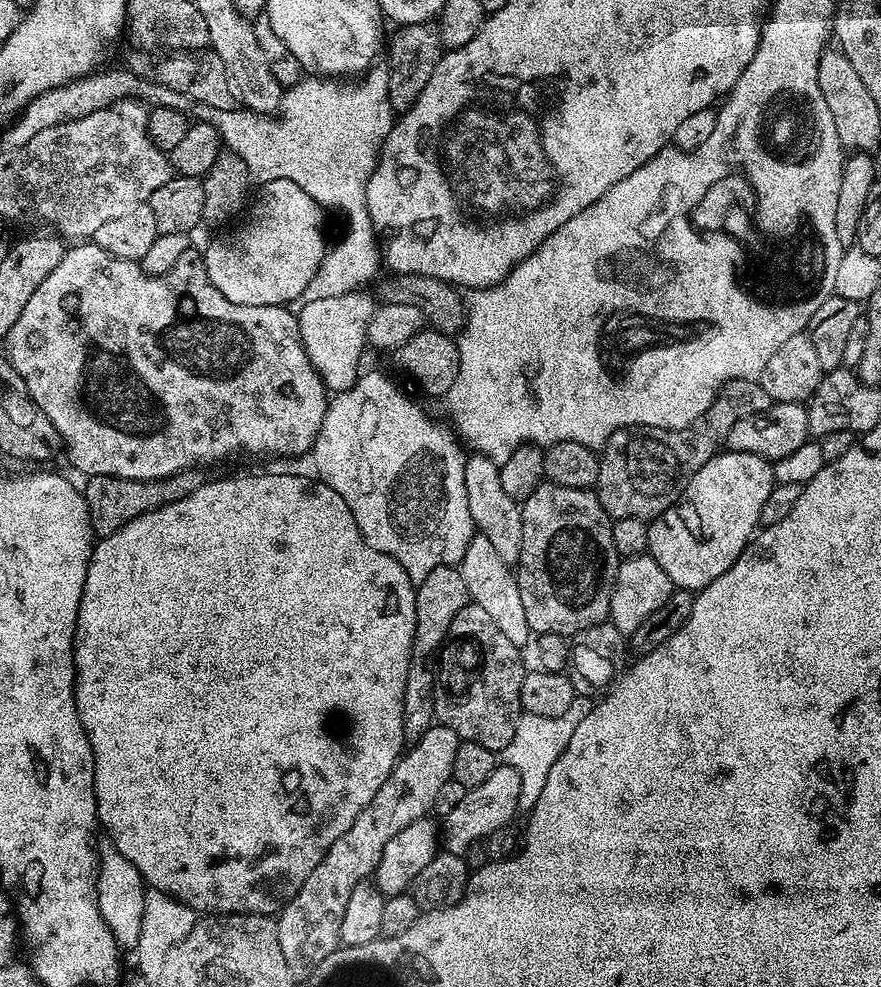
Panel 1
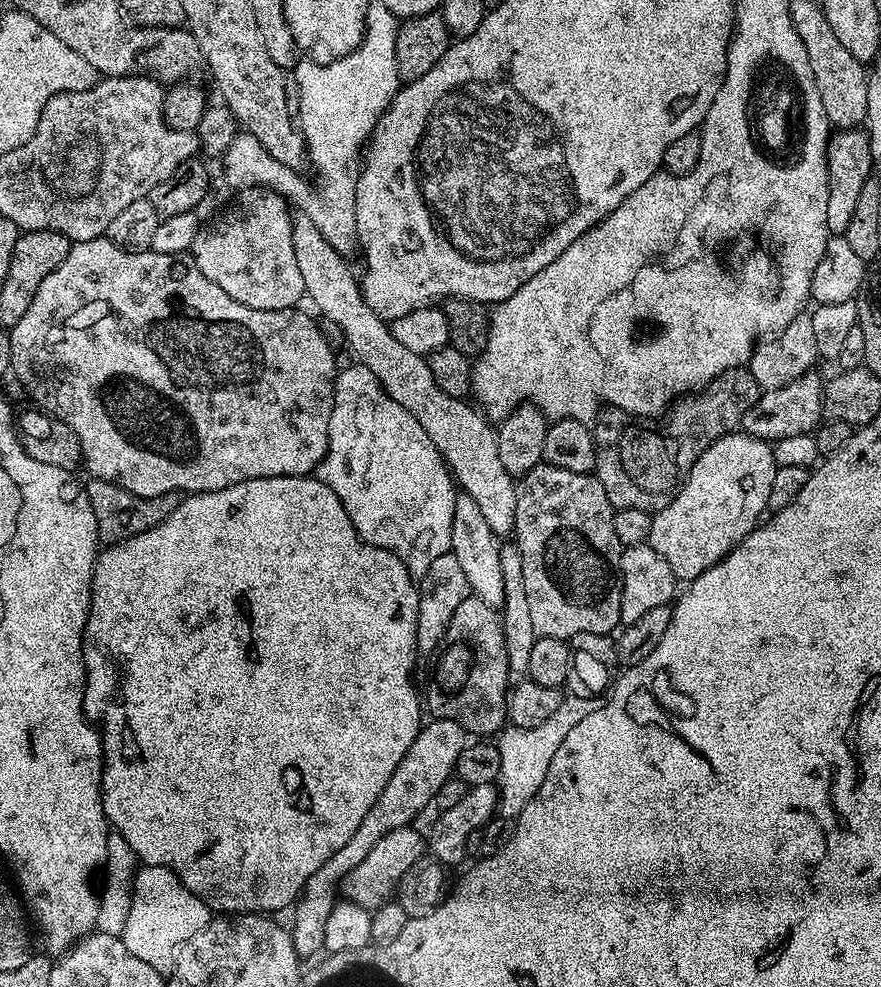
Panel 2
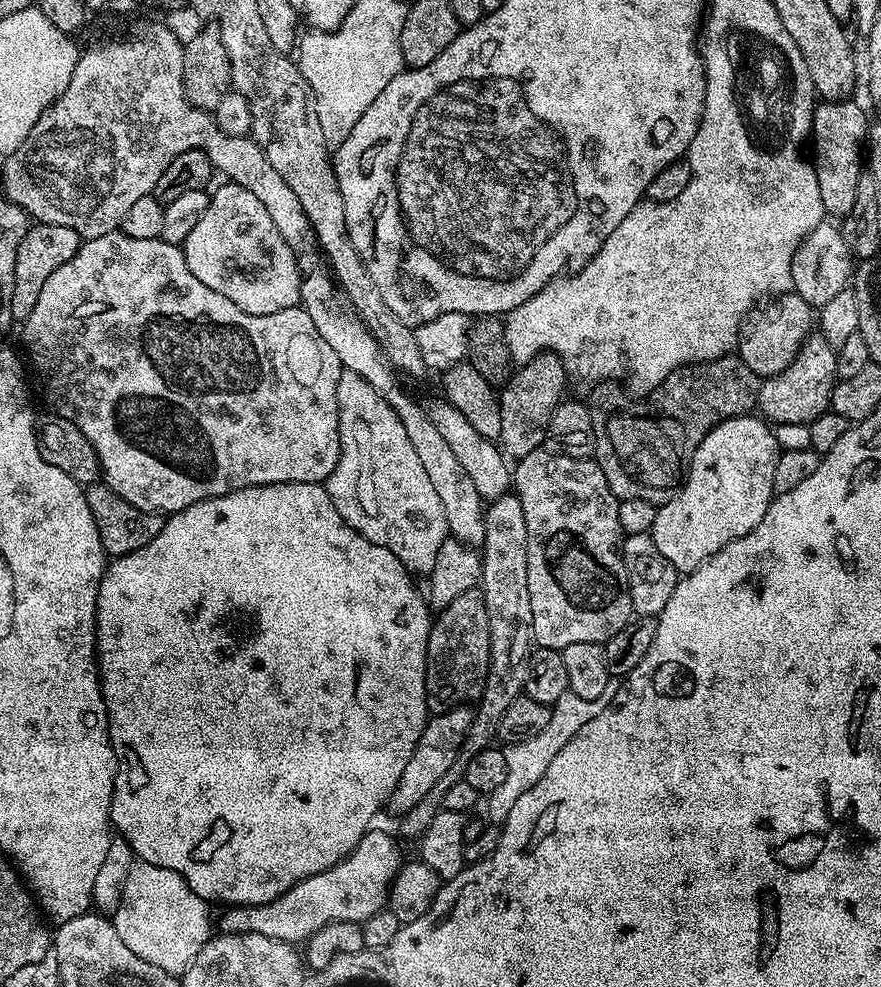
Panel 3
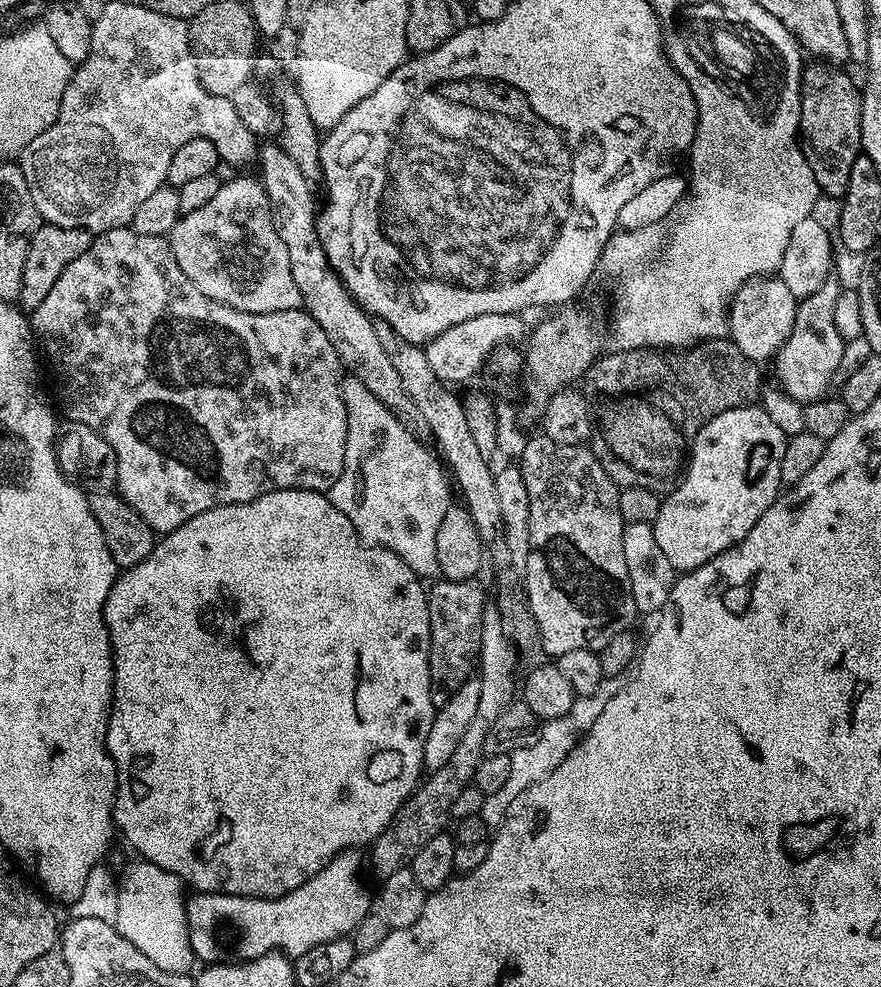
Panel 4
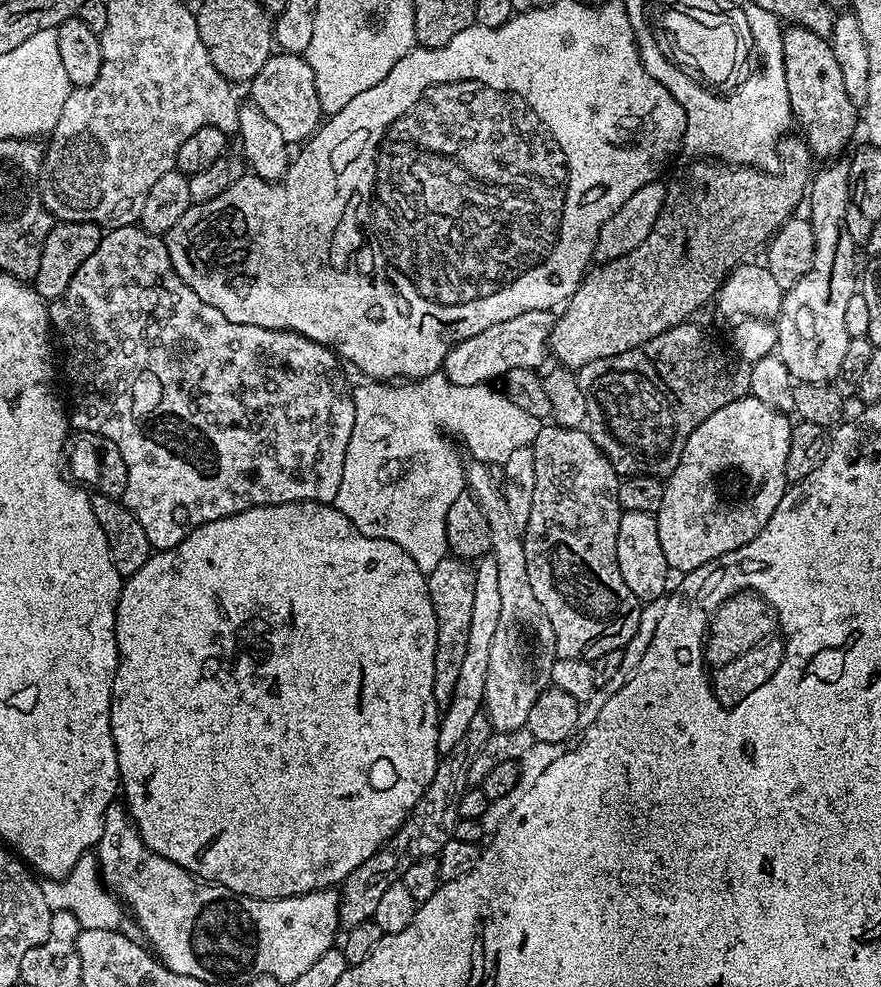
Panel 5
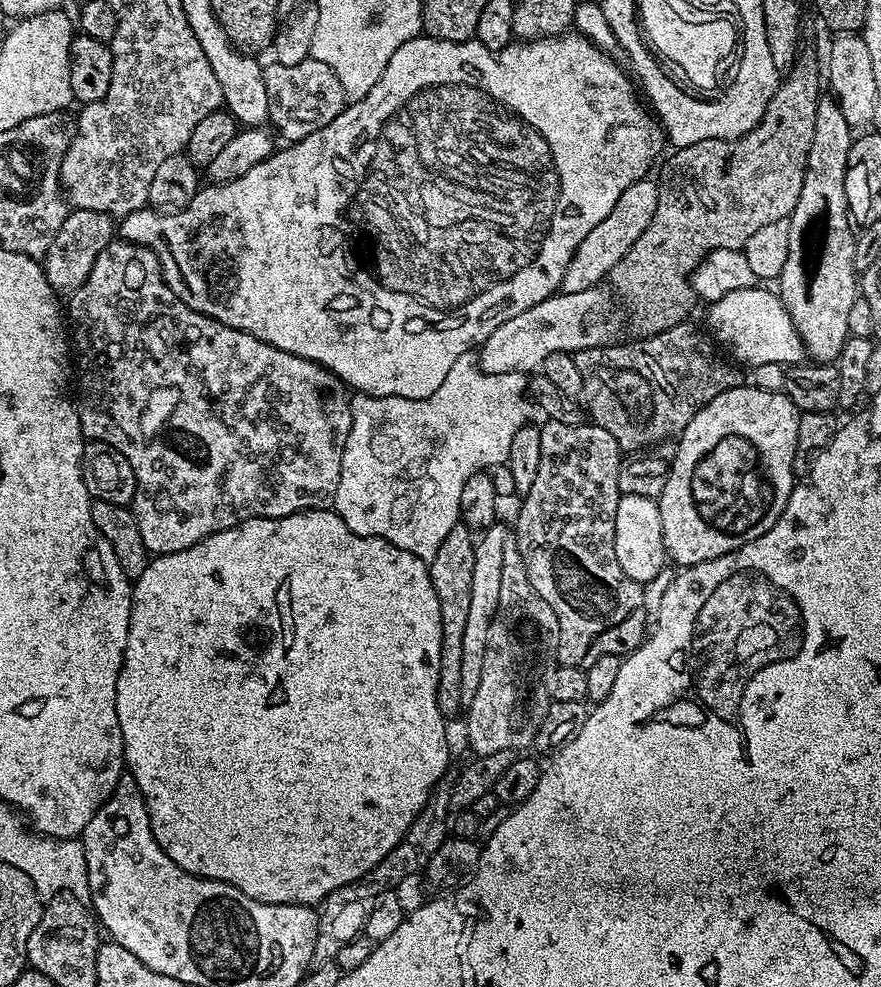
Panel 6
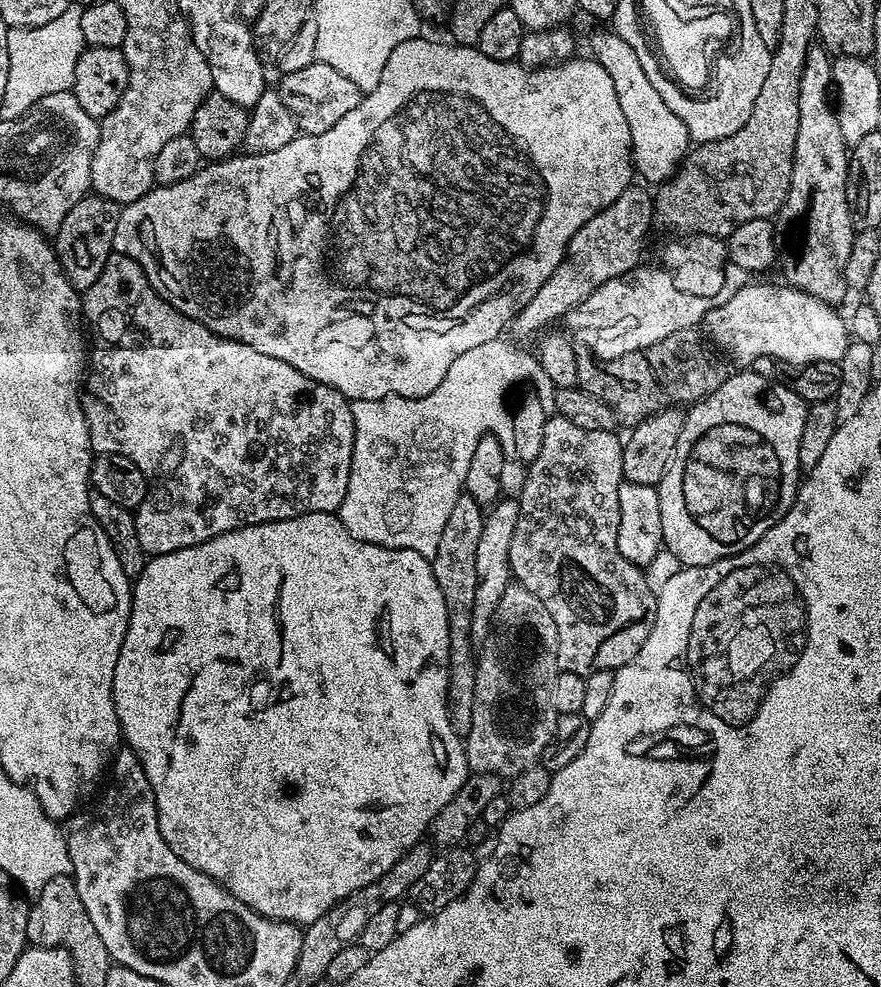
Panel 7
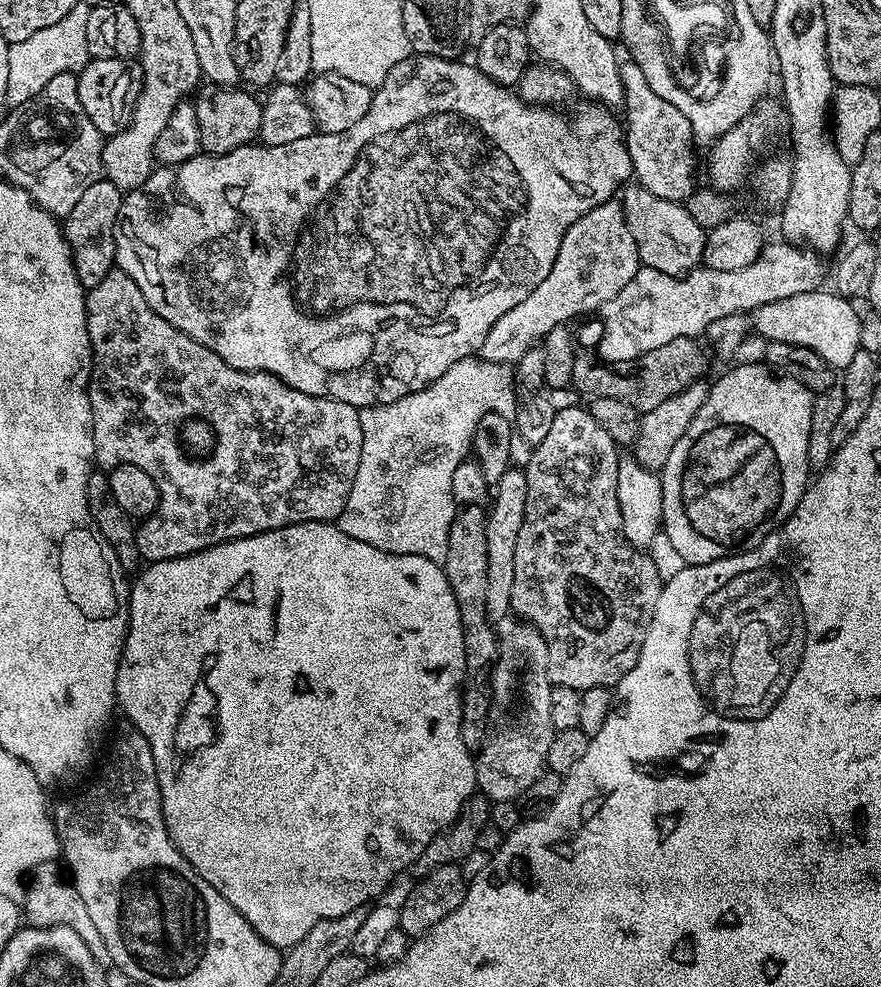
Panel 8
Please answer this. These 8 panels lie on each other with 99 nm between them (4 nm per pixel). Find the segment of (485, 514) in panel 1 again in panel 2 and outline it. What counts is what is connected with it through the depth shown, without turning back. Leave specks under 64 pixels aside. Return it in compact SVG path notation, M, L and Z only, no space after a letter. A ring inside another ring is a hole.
M302 214L292 216L292 241L294 242L294 256L298 258L298 272L302 274L302 288L307 299L309 296L313 306L344 331L344 340L348 343L349 350L356 355L355 359L368 368L370 374L374 374L374 378L378 378L384 392L390 394L394 398L394 402L398 402L398 406L407 410L418 422L418 426L422 426L422 430L426 430L430 442L434 442L434 446L440 452L440 457L448 465L455 483L459 485L465 495L474 498L474 503L482 509L490 530L494 530L494 534L498 538L511 537L514 532L517 481L506 470L506 466L502 466L502 458L498 458L497 429L479 411L476 413L467 404L469 402L467 399L446 394L445 390L442 390L435 381L429 361L425 357L414 354L414 350L406 350L406 346L402 346L402 342L398 342L398 338L394 338L391 327L380 317L379 311L364 301L361 281L352 273L351 266L344 261L347 259L334 250L330 246L330 242L326 242L326 238L322 238L322 234L318 234L318 226L314 226L314 222L310 222L310 218L306 218Z

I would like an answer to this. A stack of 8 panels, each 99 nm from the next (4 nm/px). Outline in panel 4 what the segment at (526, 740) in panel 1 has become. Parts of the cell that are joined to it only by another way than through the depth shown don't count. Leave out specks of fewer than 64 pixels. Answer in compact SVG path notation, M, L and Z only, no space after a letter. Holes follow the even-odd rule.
M627 675L605 678L598 686L598 690L594 690L594 694L577 696L576 701L570 706L570 710L566 710L566 714L562 714L562 718L543 721L540 725L538 742L534 742L530 746L522 746L522 750L512 752L508 780L496 793L484 798L480 816L485 820L488 829L499 829L500 824L506 818L506 810L510 810L510 802L514 802L514 798L518 798L518 794L522 794L522 790L526 790L537 784L542 778L546 778L546 774L553 772L568 757L570 750L574 750L574 746L587 734L590 726L594 726L594 718L598 718L598 714L602 714L602 710L606 710L606 702L610 702L610 698L614 698L614 694L621 692L628 685L628 681Z

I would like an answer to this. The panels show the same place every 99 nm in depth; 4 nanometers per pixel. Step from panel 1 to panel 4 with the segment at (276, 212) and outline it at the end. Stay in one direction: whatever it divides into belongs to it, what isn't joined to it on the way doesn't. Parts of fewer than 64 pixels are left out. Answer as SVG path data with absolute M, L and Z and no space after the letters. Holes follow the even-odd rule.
M240 176L237 180L225 179L218 194L214 194L206 206L181 215L179 222L172 227L170 243L178 266L182 266L182 274L186 274L202 294L218 302L254 314L301 307L300 292L290 274L289 255L279 242L278 231L271 220L271 206L259 179L251 180L248 176Z

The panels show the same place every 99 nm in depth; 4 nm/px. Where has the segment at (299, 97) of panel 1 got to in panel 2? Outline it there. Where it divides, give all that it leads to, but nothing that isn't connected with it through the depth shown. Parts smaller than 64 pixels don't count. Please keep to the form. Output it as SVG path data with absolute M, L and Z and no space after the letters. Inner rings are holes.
M379 2L369 3L364 37L355 50L327 62L304 58L294 69L294 79L300 89L298 123L304 134L307 159L316 167L320 188L311 188L297 169L278 162L258 138L243 130L237 131L234 142L230 142L222 157L224 176L236 190L267 186L285 201L296 203L302 215L318 226L318 234L341 254L348 254L358 244L356 179L360 176L362 149L372 136L380 115L389 108L402 87L396 53L400 25L401 21L386 6Z

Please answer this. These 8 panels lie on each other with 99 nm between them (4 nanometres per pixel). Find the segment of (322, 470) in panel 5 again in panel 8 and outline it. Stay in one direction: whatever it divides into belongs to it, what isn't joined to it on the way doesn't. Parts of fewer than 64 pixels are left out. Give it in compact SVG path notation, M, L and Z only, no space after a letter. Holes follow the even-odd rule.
M114 270L106 274L106 278L98 282L98 286L87 289L86 295L88 333L92 343L92 374L88 378L88 401L92 407L95 463L104 470L117 468L119 464L138 466L138 470L146 470L146 474L150 474L160 495L160 505L156 507L156 511L151 516L141 519L136 530L141 561L182 558L186 554L194 554L224 540L237 540L243 536L253 536L259 532L269 532L307 520L339 521L353 486L348 484L348 480L354 480L362 452L359 409L346 402L331 400L328 396L302 394L302 390L294 390L294 386L270 375L269 372L243 372L230 366L218 354L214 354L214 350L202 346L202 342L194 342L194 338L170 326L166 318L162 318L148 305L142 290L138 290L138 282L134 282L134 278L130 278L125 272Z

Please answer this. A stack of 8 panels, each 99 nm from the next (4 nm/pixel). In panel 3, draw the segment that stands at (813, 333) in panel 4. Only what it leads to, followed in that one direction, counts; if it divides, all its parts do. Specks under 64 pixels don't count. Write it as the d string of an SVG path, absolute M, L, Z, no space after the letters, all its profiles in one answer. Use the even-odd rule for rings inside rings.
M810 334L802 342L794 362L777 376L769 376L760 385L756 408L765 421L773 425L784 423L811 424L823 412L829 411L832 389L836 386L836 349L819 334Z

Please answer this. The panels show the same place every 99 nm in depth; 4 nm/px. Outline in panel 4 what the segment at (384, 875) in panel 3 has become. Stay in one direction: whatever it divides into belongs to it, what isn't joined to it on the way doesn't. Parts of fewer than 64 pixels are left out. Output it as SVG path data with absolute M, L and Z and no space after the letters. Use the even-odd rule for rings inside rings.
M356 850L340 852L325 868L318 870L314 878L302 882L284 896L272 900L259 900L253 896L231 896L225 892L196 892L187 901L187 918L190 946L197 961L205 965L228 962L235 958L243 962L253 960L267 952L279 952L289 958L306 954L319 944L347 937L374 908L374 900L368 897L368 888L360 877L360 855Z

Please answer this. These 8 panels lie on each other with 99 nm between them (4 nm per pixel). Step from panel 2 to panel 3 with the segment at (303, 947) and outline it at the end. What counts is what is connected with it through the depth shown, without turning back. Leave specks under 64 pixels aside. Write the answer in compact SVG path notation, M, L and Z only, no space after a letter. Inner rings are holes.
M461 706L451 708L448 712L437 712L429 719L428 725L422 730L422 738L418 738L418 746L414 746L414 754L410 754L410 762L406 762L406 770L402 770L402 778L398 778L398 786L394 786L390 794L387 811L406 813L418 806L418 802L422 802L422 798L426 798L434 786L438 786L450 766L454 766L454 762L460 759L462 742L466 738L466 730L470 730L472 714L471 707Z

